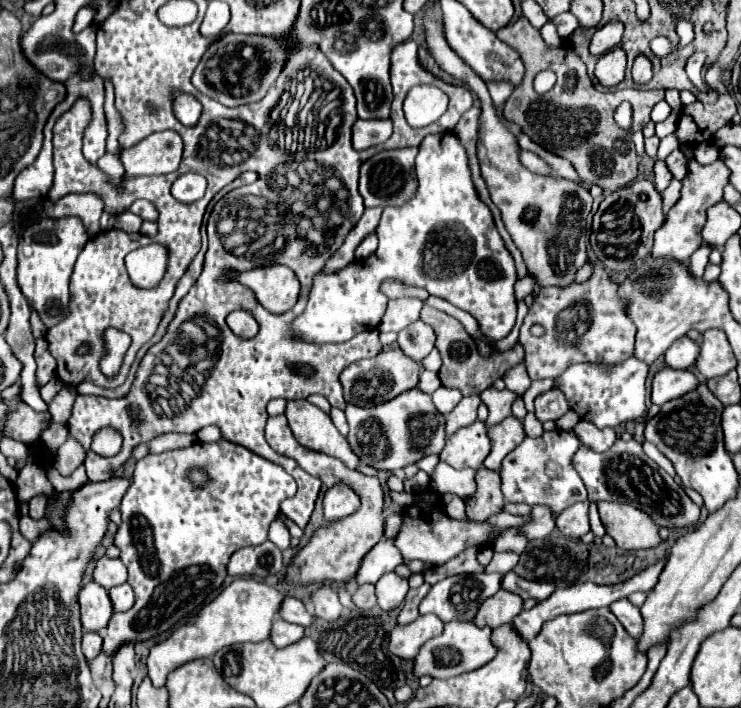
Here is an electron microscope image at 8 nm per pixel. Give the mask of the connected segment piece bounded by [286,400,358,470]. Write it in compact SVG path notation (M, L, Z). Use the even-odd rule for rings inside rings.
M290 400L286 406L286 418L302 446L334 456L352 470L358 466L358 456L352 454L346 438L336 430L330 416L318 406L306 400Z

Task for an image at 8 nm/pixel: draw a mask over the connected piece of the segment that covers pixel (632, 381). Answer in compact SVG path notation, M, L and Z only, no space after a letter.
M628 358L620 364L572 364L554 382L566 396L570 408L578 412L580 420L592 422L596 428L618 428L622 422L640 420L646 414L646 376L648 366L642 360Z

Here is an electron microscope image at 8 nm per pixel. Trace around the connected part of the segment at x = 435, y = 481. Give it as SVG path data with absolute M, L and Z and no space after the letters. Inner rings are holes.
M440 462L430 478L430 490L436 494L444 494L444 492L454 492L458 496L468 496L474 492L476 484L474 484L474 474L476 470L454 470L452 466Z

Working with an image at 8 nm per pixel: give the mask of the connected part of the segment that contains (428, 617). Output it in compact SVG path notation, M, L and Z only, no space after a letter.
M424 614L418 616L414 622L406 624L406 626L396 626L390 634L390 650L400 656L400 658L414 658L420 648L440 636L444 630L444 622L438 616L432 614Z

